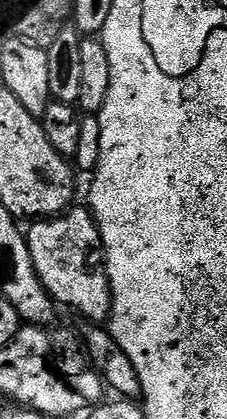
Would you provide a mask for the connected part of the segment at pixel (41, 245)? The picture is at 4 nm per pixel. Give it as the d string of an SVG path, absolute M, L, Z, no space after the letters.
M71 207L49 219L38 219L26 233L30 244L32 263L36 267L42 285L50 292L59 306L71 305L75 314L87 320L102 323L109 318L112 299L106 274L106 254L102 236L94 214L89 208Z

